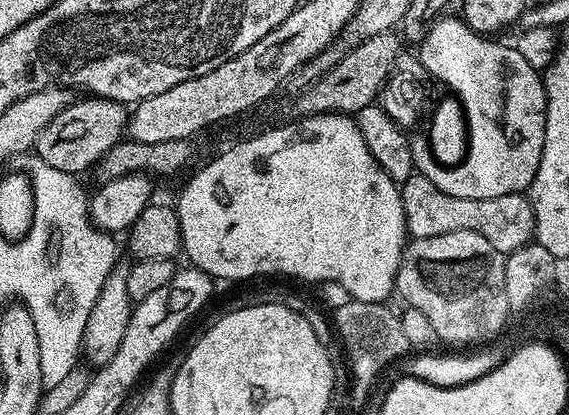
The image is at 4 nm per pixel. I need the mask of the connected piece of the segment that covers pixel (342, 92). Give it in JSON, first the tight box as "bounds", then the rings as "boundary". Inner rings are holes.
{"bounds":[295,32,401,116],"boundary":[[[388,32],[369,36],[357,44],[331,70],[315,79],[295,98],[296,115],[345,114],[354,116],[361,108],[372,105],[380,97],[383,85],[387,83],[389,72],[401,53],[401,38],[398,33]]]}

